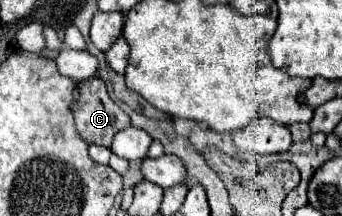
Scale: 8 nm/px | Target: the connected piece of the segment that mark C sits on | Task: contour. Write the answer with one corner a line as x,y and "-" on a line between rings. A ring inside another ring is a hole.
92,77
92,79
76,83
72,111
74,111
74,119
76,119
76,125
78,125
78,131
80,131
80,135
82,135
82,139
86,143
110,147
112,145
112,137
118,131
130,127
130,117
110,99
110,95
106,91
106,85
104,85
104,81
100,77

